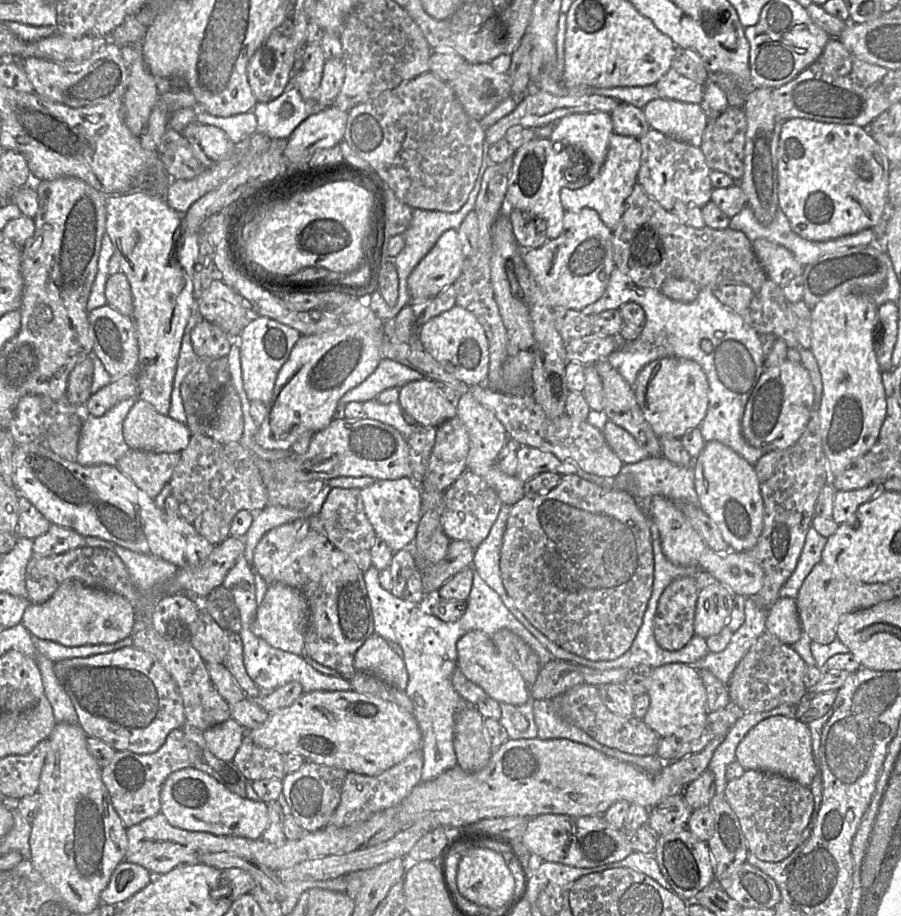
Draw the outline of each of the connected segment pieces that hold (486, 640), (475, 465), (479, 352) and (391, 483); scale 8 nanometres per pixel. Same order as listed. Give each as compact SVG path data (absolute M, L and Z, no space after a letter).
M478 630L469 631L457 641L456 649L460 671L468 680L480 686L490 698L516 706L529 700L530 687L517 668L498 650L490 636Z
M467 391L456 405L457 415L469 436L467 470L483 478L509 439L503 424Z
M454 305L451 309L431 318L419 329L423 348L438 361L446 371L468 386L482 385L489 373L489 344L483 327L474 314Z
M409 477L393 480L376 480L360 490L365 514L377 537L383 539L393 552L407 547L416 538L418 523L422 514L422 493L420 486Z

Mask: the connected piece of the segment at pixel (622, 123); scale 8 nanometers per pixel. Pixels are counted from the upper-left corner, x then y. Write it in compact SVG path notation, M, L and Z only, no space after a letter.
M620 102L610 116L618 135L639 139L651 129L643 110L628 103Z

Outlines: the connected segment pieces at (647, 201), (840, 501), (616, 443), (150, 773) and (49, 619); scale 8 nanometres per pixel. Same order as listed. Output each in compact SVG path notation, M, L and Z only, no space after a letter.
M636 182L624 214L613 231L614 262L640 287L660 290L668 278L694 282L700 289L736 284L758 290L768 278L746 235L730 227L693 228L665 210Z
M870 484L864 488L836 491L832 519L838 524L849 524L856 522L858 507L873 499L880 492L881 485Z
M608 420L603 434L609 447L623 463L636 463L649 457L635 438L614 422Z
M182 728L172 730L165 743L152 754L116 751L111 762L102 768L102 780L124 827L132 827L161 813L160 793L165 780L171 773L188 767L193 765Z
M66 580L46 602L29 603L21 624L32 635L68 647L114 644L133 633L136 613L130 602L119 594Z

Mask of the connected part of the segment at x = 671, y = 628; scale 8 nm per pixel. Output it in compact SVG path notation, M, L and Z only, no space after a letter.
M692 577L677 578L662 592L654 617L654 637L662 649L680 650L693 637L698 592Z

